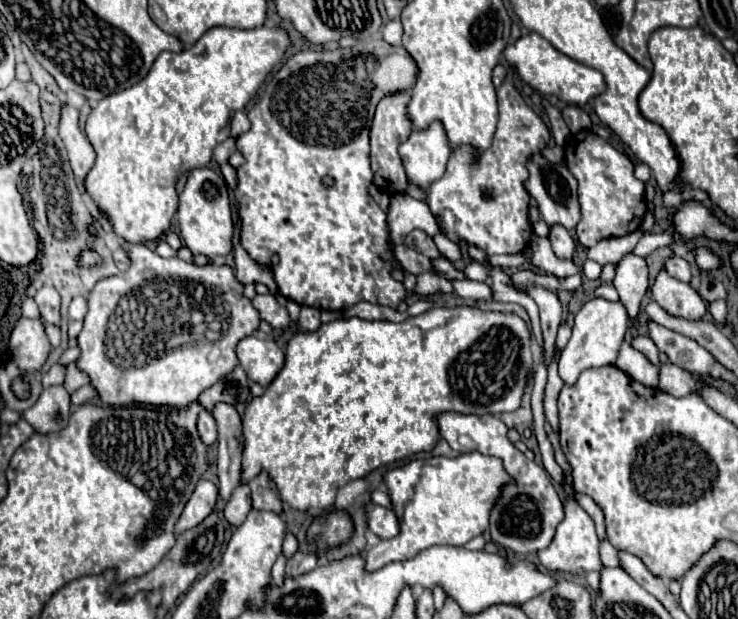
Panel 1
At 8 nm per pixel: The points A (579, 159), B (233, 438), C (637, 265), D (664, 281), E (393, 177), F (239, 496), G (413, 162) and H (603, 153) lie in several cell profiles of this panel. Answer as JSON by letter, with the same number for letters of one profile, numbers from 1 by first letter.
{"A":1,"B":2,"C":3,"D":4,"E":5,"F":6,"G":7,"H":1}

